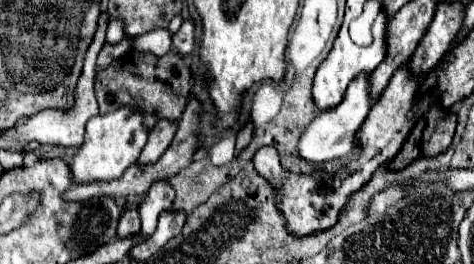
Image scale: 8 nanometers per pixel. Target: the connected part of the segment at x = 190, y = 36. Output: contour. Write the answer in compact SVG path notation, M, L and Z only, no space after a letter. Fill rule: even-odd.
M188 19L172 35L172 49L180 55L186 55L186 53L192 53L192 47L194 47L194 23Z

